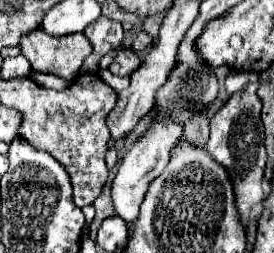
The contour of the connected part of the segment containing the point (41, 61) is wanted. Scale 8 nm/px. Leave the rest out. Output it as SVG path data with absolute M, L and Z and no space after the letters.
M36 28L22 36L20 50L34 72L74 80L84 58L92 52L92 44L84 34L48 36L42 28Z

